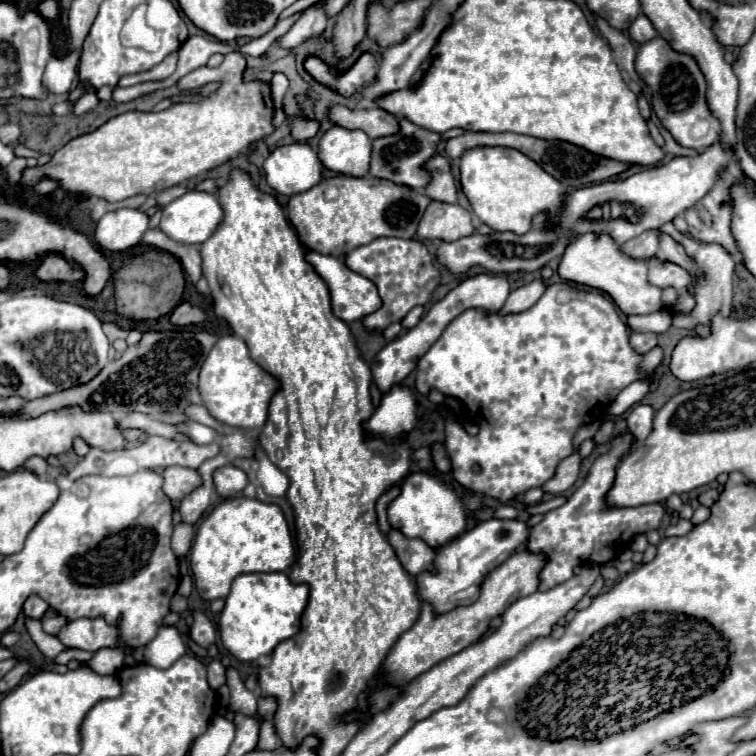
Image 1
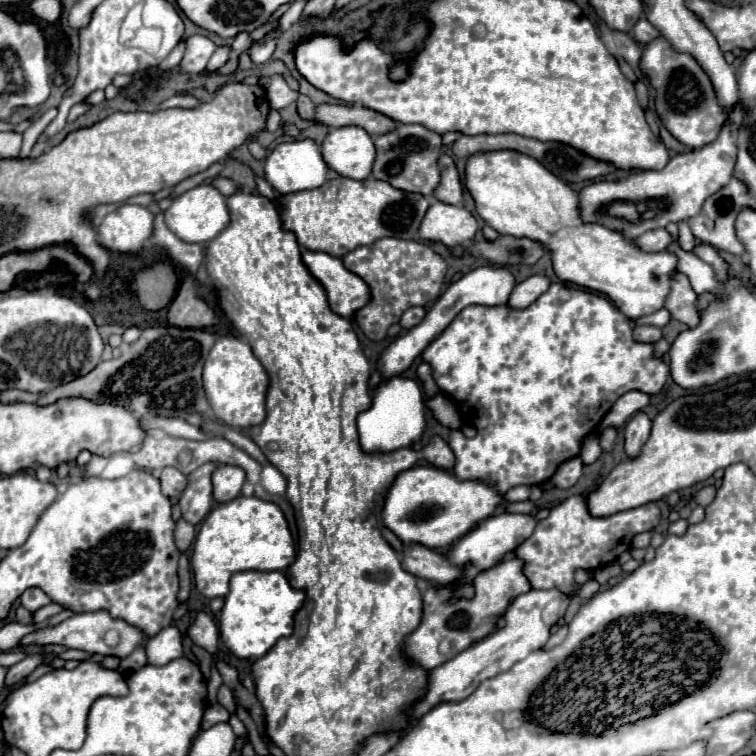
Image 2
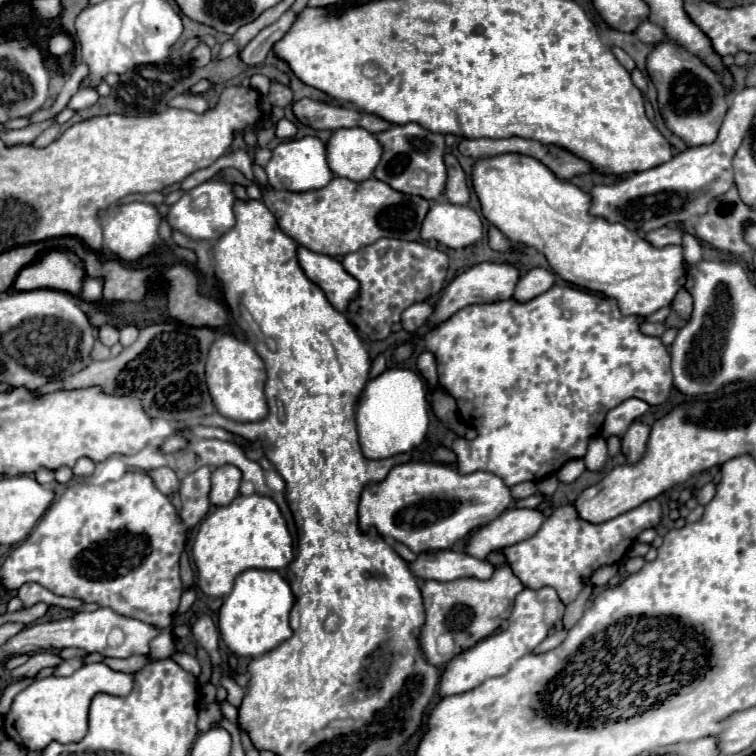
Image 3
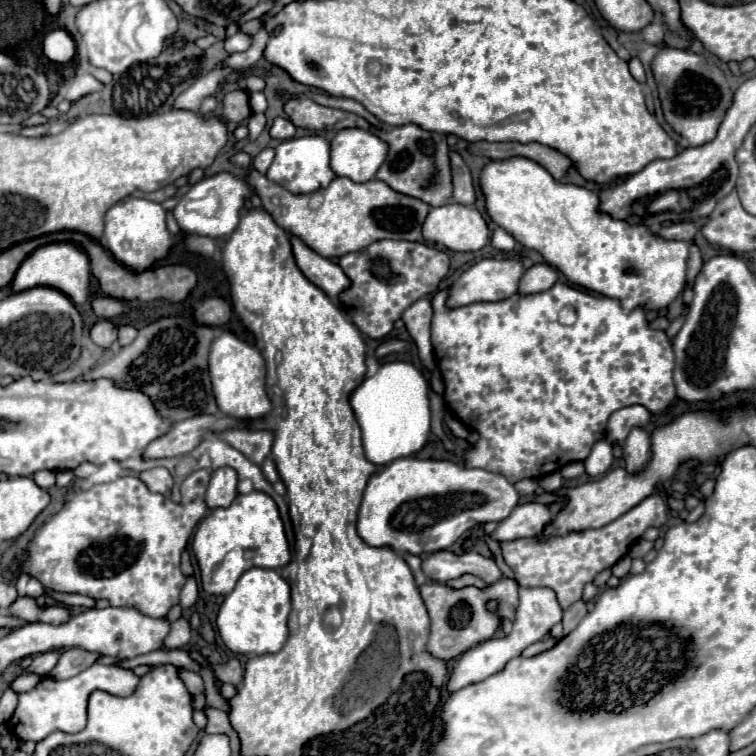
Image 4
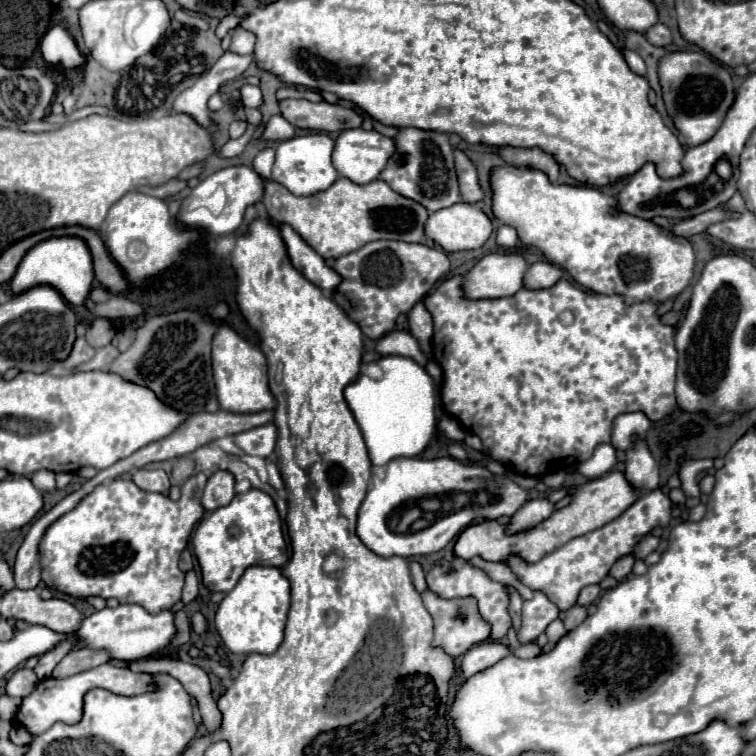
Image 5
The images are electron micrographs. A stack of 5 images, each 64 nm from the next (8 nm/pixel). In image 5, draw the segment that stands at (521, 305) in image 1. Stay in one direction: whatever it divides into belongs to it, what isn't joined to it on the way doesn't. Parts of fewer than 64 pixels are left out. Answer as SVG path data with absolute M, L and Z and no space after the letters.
M540 260L536 264L532 264L526 274L524 274L524 288L528 290L542 290L542 288L550 288L552 284L556 284L562 278L562 270L546 260Z

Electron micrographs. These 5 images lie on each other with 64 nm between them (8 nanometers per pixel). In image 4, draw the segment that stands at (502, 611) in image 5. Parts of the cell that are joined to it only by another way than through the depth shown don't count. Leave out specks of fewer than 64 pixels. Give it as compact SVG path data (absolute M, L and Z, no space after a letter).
M466 574L466 576L458 578L458 580L446 582L446 584L448 584L448 586L452 586L452 588L464 588L464 586L478 586L478 588L482 588L482 582L480 582L480 578L476 578L476 576L470 576L470 574Z

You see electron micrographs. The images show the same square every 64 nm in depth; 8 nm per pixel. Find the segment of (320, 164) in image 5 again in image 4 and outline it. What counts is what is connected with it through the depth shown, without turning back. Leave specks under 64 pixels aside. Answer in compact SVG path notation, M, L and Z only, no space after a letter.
M304 136L304 138L292 138L284 140L276 146L274 162L270 164L266 178L280 184L292 194L310 194L320 188L326 188L336 174L330 168L330 144L322 136Z

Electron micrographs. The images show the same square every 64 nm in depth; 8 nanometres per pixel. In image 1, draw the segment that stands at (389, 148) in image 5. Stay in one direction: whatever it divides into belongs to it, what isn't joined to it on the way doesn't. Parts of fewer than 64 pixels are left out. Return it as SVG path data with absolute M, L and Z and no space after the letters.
M332 126L326 130L318 144L318 156L324 168L346 176L368 174L370 154L372 140L360 130L346 130L342 126Z

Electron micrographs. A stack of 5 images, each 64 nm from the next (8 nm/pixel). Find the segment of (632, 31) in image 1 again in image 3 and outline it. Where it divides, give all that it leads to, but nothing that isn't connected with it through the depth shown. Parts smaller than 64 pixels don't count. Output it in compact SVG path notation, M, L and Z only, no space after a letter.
M644 20L644 22L634 30L634 34L636 34L638 40L644 42L644 44L658 44L658 42L662 42L662 38L664 38L662 28L658 28L656 24L652 24L652 22L648 22L648 20Z

